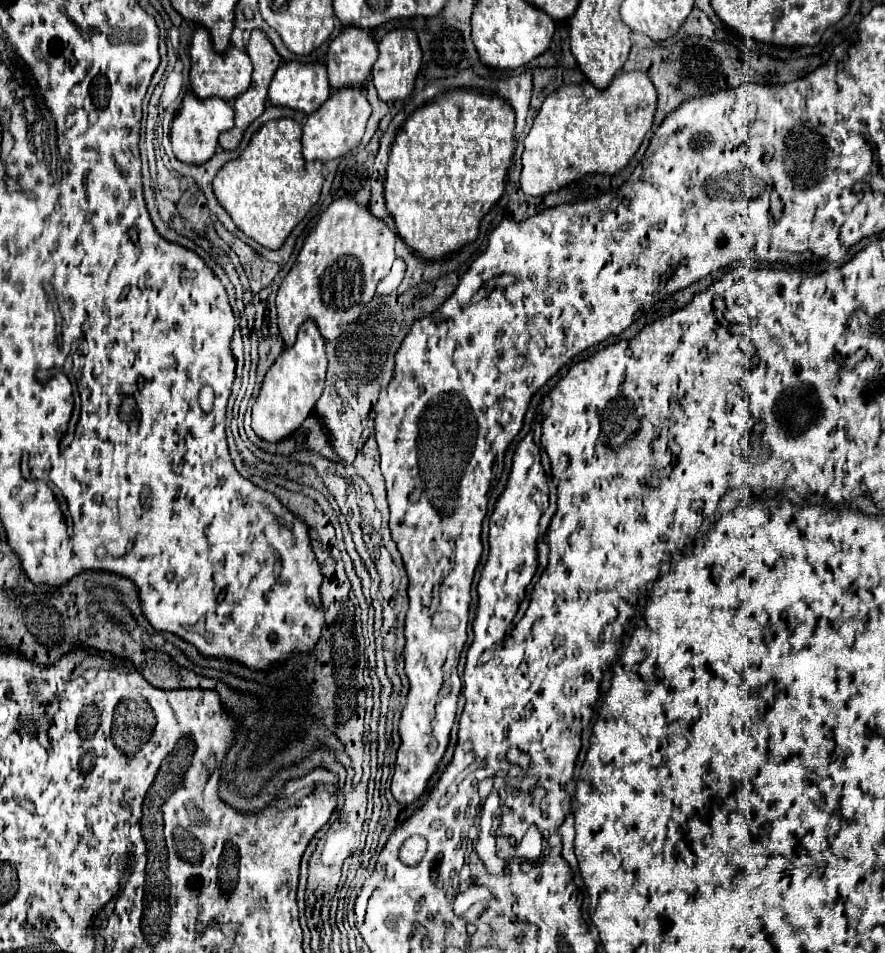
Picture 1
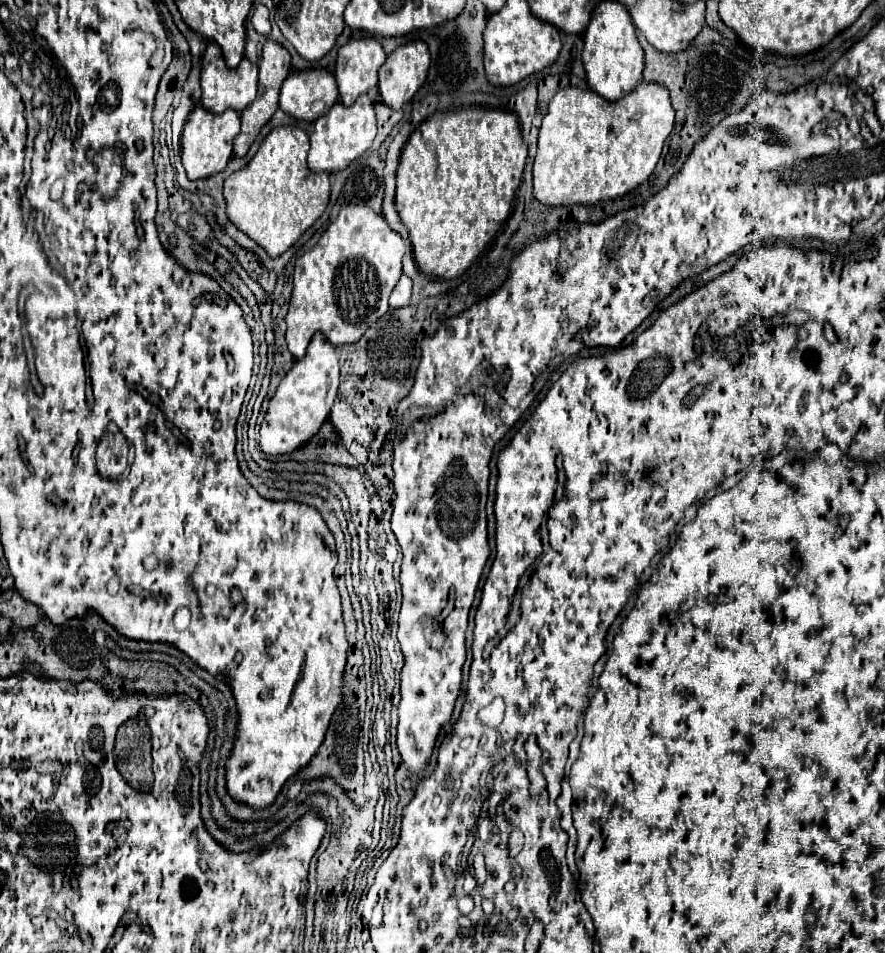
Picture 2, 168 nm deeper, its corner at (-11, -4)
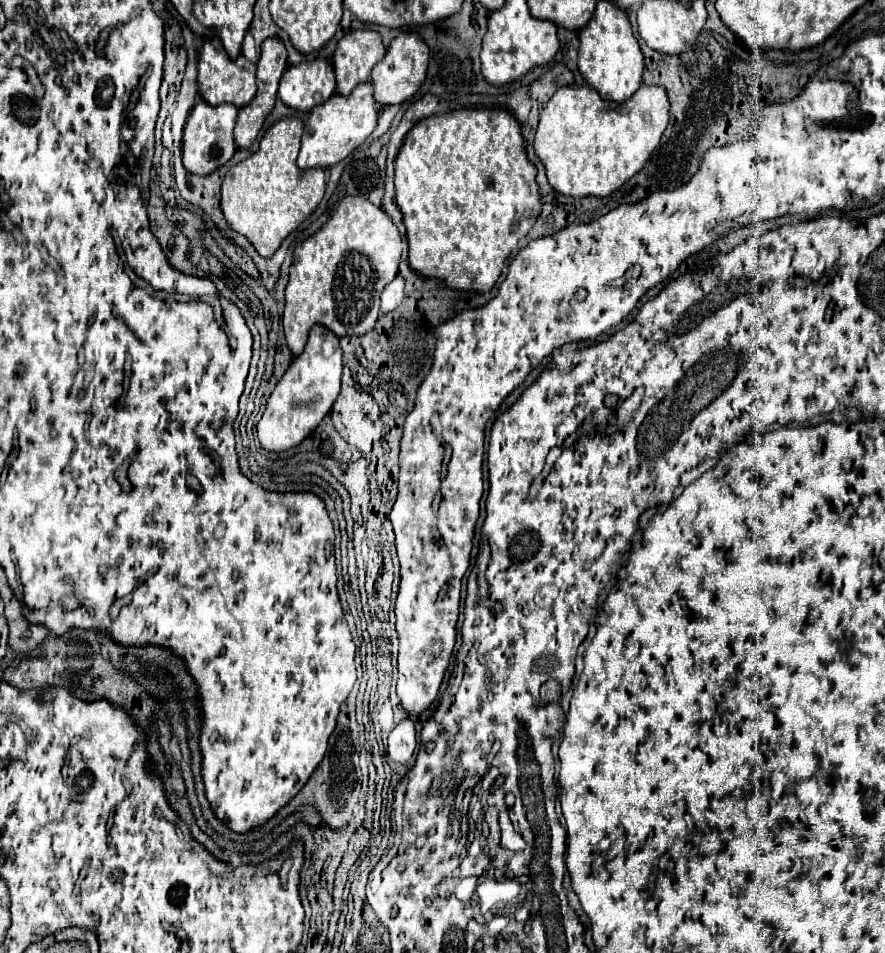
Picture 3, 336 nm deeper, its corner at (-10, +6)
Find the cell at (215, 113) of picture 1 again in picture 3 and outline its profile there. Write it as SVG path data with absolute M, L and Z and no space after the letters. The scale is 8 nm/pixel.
M198 99L198 105L190 111L190 117L184 125L182 137L182 163L194 175L208 175L214 169L222 167L236 151L236 143L232 137L232 129L238 117L236 105L206 105L206 101Z

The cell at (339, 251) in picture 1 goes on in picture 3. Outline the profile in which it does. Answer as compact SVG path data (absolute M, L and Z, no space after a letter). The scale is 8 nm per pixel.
M344 197L336 207L336 213L328 223L316 231L310 239L296 245L290 265L290 281L286 287L286 309L284 309L284 335L290 351L300 355L306 345L306 335L312 325L322 323L338 337L344 335L364 335L370 331L380 315L380 293L396 277L398 263L402 255L402 237L398 227L386 213L372 205L364 197Z

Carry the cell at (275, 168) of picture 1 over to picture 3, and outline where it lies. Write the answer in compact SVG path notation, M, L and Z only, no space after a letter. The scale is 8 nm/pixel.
M282 117L278 119L260 139L260 147L256 153L252 153L248 159L240 161L238 165L230 167L224 183L222 183L222 211L232 229L242 233L250 239L250 243L258 249L262 257L272 257L276 249L282 245L282 241L318 207L318 203L324 197L326 191L326 175L324 169L298 169L296 157L300 151L300 137L302 137L304 125L298 117Z

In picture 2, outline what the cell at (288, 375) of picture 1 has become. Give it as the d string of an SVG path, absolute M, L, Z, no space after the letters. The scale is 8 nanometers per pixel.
M315 333L307 355L295 361L291 371L279 383L275 395L269 401L269 409L261 423L259 447L269 455L285 455L307 443L327 421L339 387L339 357L335 345L331 345L323 333Z

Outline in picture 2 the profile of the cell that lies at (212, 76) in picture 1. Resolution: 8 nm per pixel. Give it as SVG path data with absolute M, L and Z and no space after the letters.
M209 43L203 61L201 61L201 89L203 89L203 97L201 103L205 109L209 109L211 113L223 113L227 109L235 109L235 111L243 111L243 107L251 105L255 101L257 95L257 77L259 77L259 69L255 63L251 63L249 59L243 59L239 63L239 67L229 69L225 65L221 47L217 43Z

